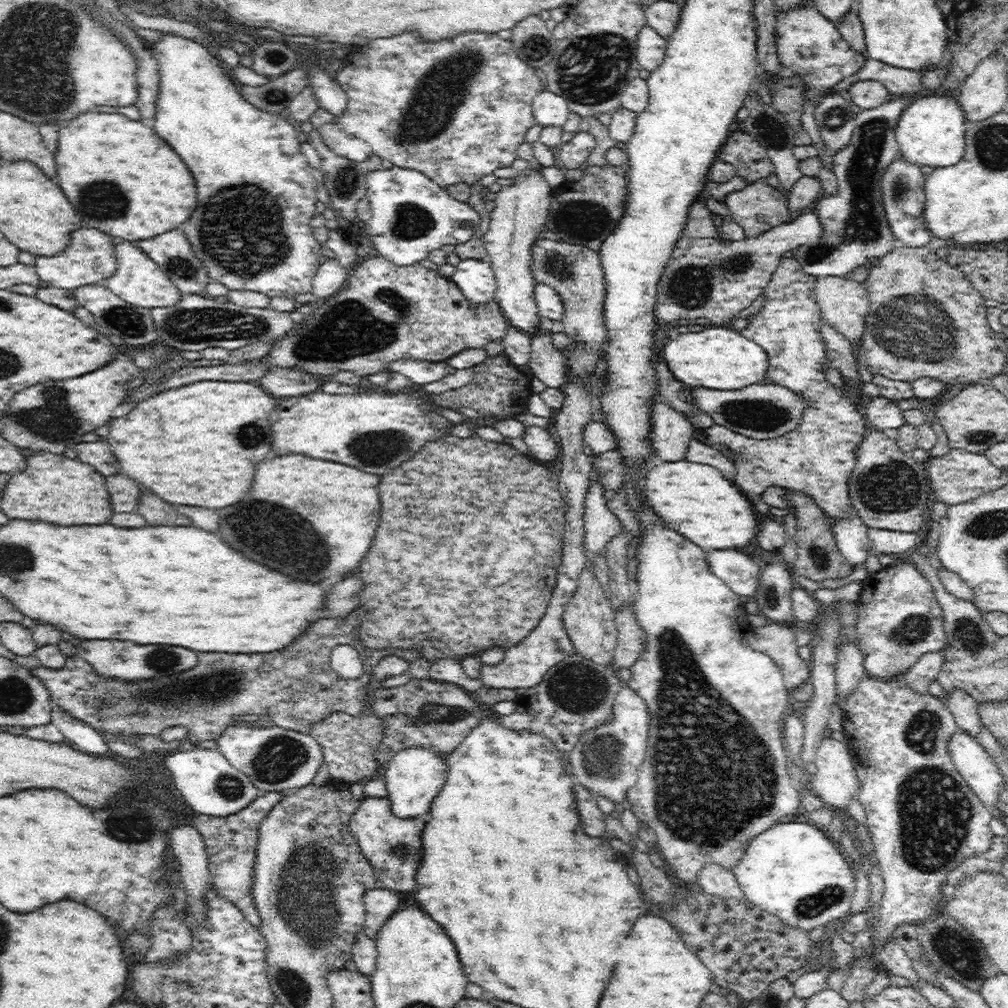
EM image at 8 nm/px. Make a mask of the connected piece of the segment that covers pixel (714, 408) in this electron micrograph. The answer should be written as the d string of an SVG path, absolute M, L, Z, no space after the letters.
M763 381L751 384L740 390L714 390L706 387L696 387L693 401L711 416L715 423L725 426L736 434L744 434L750 438L764 440L778 438L786 432L793 431L800 424L804 410L808 408L808 401L792 389Z

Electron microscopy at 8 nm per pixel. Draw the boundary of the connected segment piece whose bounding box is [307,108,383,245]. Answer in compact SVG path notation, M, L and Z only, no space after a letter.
M318 108L310 118L310 121L313 124L313 129L309 132L307 142L317 150L319 157L321 158L320 170L322 171L322 177L324 178L325 188L329 194L329 203L327 206L334 212L336 229L350 242L353 242L356 245L364 245L364 242L361 242L360 240L363 237L363 234L356 234L356 224L362 228L364 233L367 232L369 226L359 221L358 214L356 213L356 203L367 196L367 175L383 168L381 166L381 158L378 155L369 154L366 160L356 162L338 156L328 149L321 137L321 126L326 123L336 122L336 120L337 116L328 113L328 111L322 108Z

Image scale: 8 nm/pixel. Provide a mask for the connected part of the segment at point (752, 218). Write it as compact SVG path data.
M761 180L730 192L724 202L731 211L731 218L743 228L746 237L752 238L775 226L791 221L788 198L789 195L786 195L781 189L772 187L765 180Z

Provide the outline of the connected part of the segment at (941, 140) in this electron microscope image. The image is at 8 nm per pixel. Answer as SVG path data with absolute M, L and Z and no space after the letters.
M955 94L928 96L912 102L898 119L895 139L906 162L932 169L954 166L964 156L965 119Z

